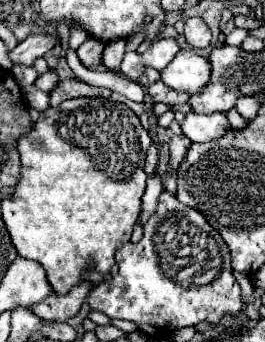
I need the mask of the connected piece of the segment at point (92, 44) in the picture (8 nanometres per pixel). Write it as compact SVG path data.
M88 38L80 48L78 48L78 58L84 66L100 66L100 58L102 58L102 50L104 50L104 42L100 42L98 38Z

